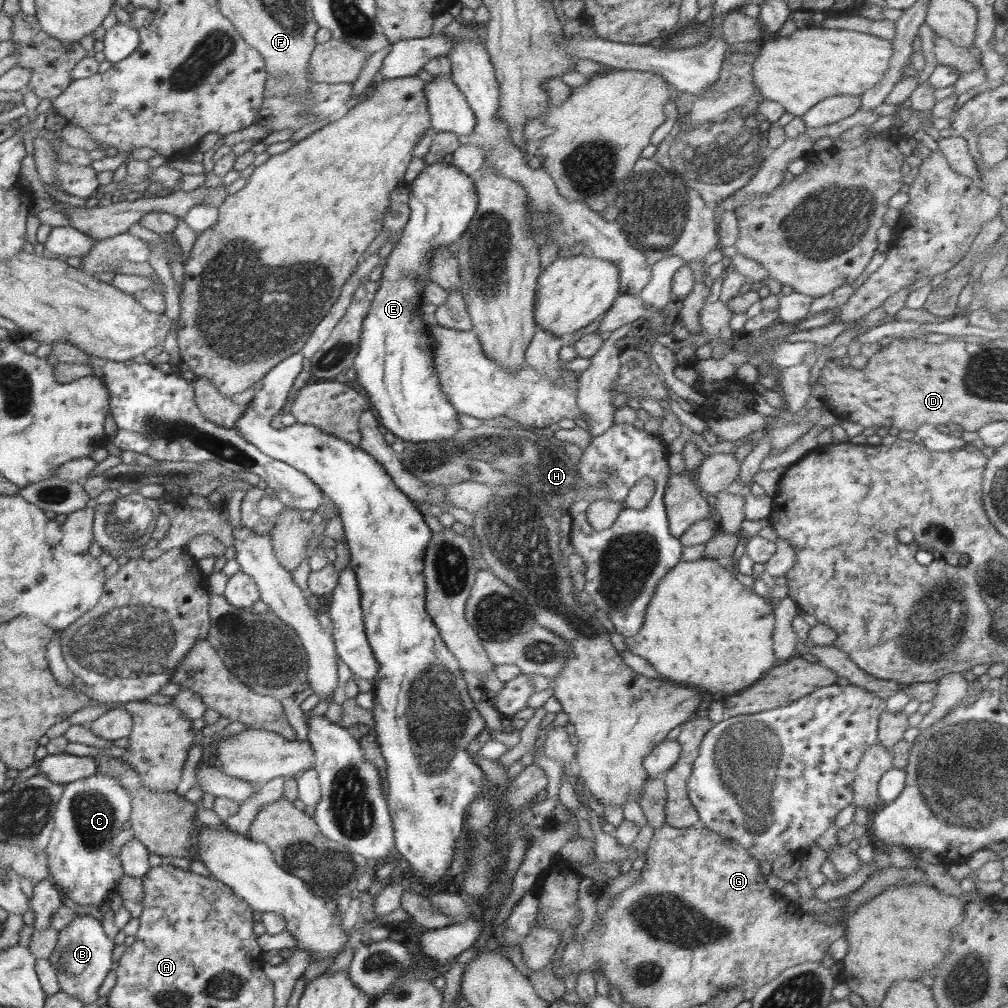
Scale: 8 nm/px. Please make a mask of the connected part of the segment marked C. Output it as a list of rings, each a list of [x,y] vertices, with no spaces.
[[[96,774],[63,786],[63,794],[56,811],[53,811],[54,829],[44,853],[49,862],[50,880],[76,905],[99,907],[102,902],[110,901],[110,894],[116,892],[115,888],[125,874],[119,855],[111,854],[109,848],[114,838],[123,831],[123,824],[130,821],[130,814],[132,814],[132,801],[128,790],[108,775]]]

